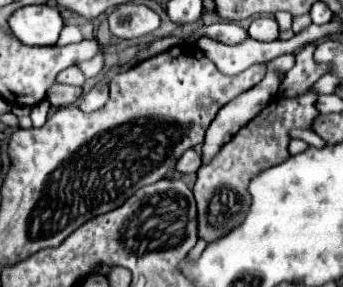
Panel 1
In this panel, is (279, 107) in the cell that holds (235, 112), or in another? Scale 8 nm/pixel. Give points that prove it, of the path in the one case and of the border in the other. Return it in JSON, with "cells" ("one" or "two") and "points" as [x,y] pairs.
{"cells":"two","points":[[211,161],[219,153],[220,148],[240,131],[240,128],[243,128],[251,119],[254,119],[267,107],[272,98],[278,96]]}

